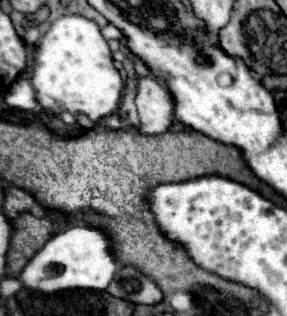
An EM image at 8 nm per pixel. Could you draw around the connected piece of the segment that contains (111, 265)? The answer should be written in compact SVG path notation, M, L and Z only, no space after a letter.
M76 224L64 232L54 234L44 244L44 248L36 252L32 260L28 260L18 280L22 282L24 288L42 292L42 294L54 294L54 292L76 290L76 288L106 290L116 270L118 270L118 262L112 256L110 238L98 228Z

